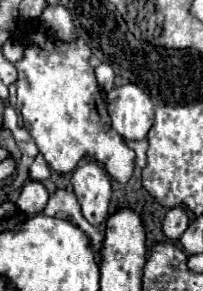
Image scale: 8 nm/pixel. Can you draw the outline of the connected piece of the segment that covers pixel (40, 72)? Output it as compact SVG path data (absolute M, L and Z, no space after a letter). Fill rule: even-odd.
M42 29L26 33L24 41L24 59L16 63L18 111L48 165L56 173L72 173L84 157L96 157L105 169L112 169L114 179L126 183L134 171L134 151L124 145L122 137L110 125L106 99L98 89L94 69L88 63L92 55L88 45L82 39L76 39L74 43L48 39L42 35ZM66 105L70 105L70 109L66 109ZM66 111L68 115L74 115L70 117L74 121L64 121Z

